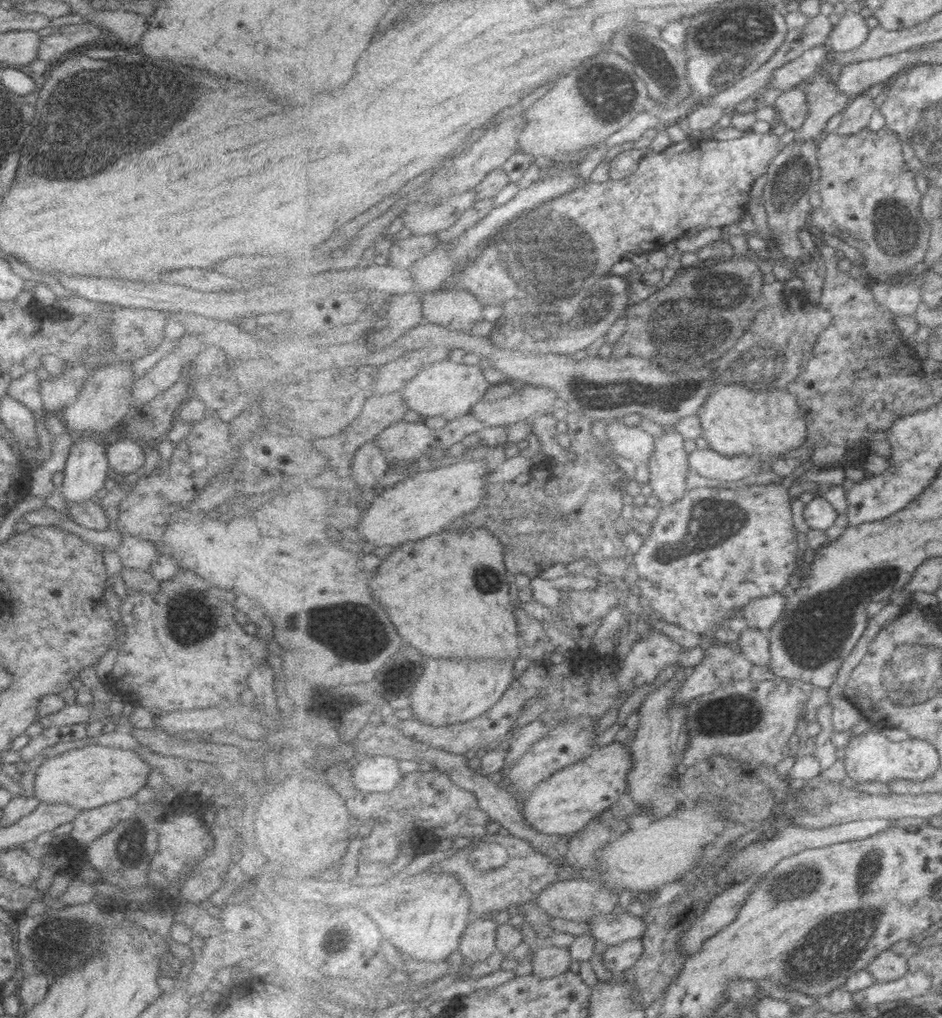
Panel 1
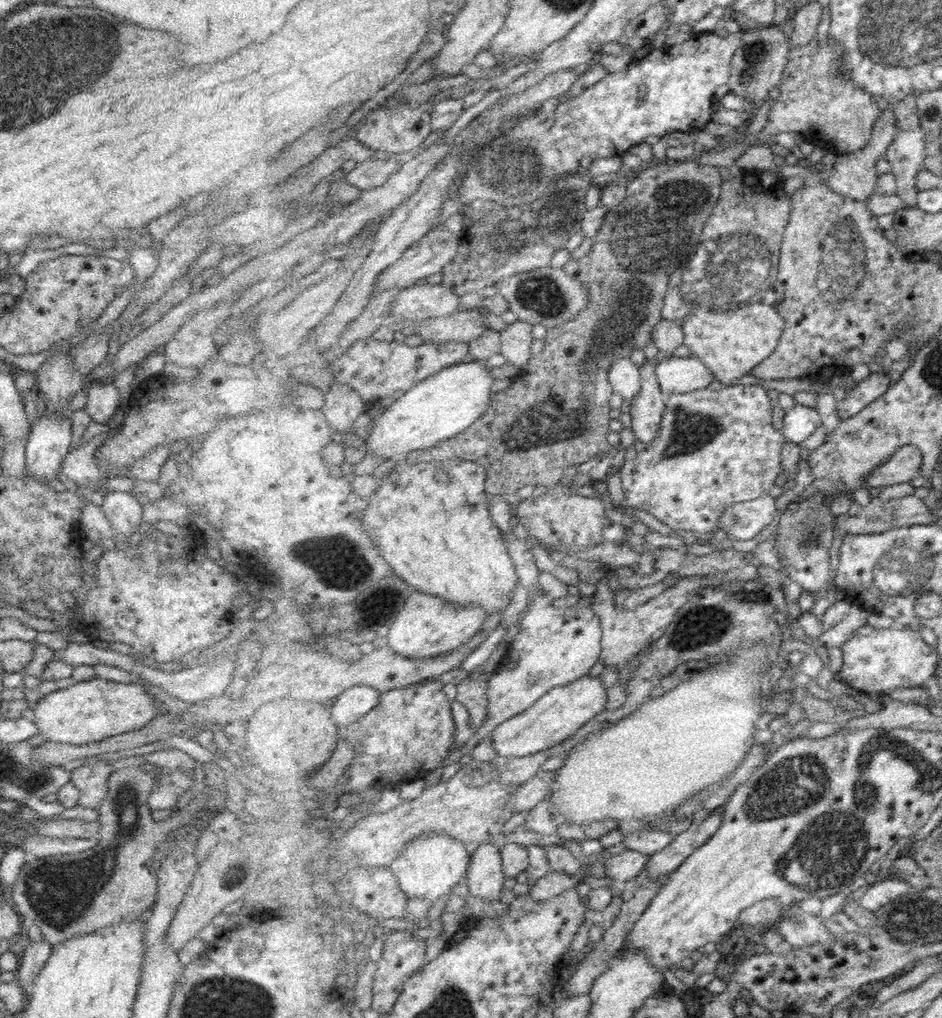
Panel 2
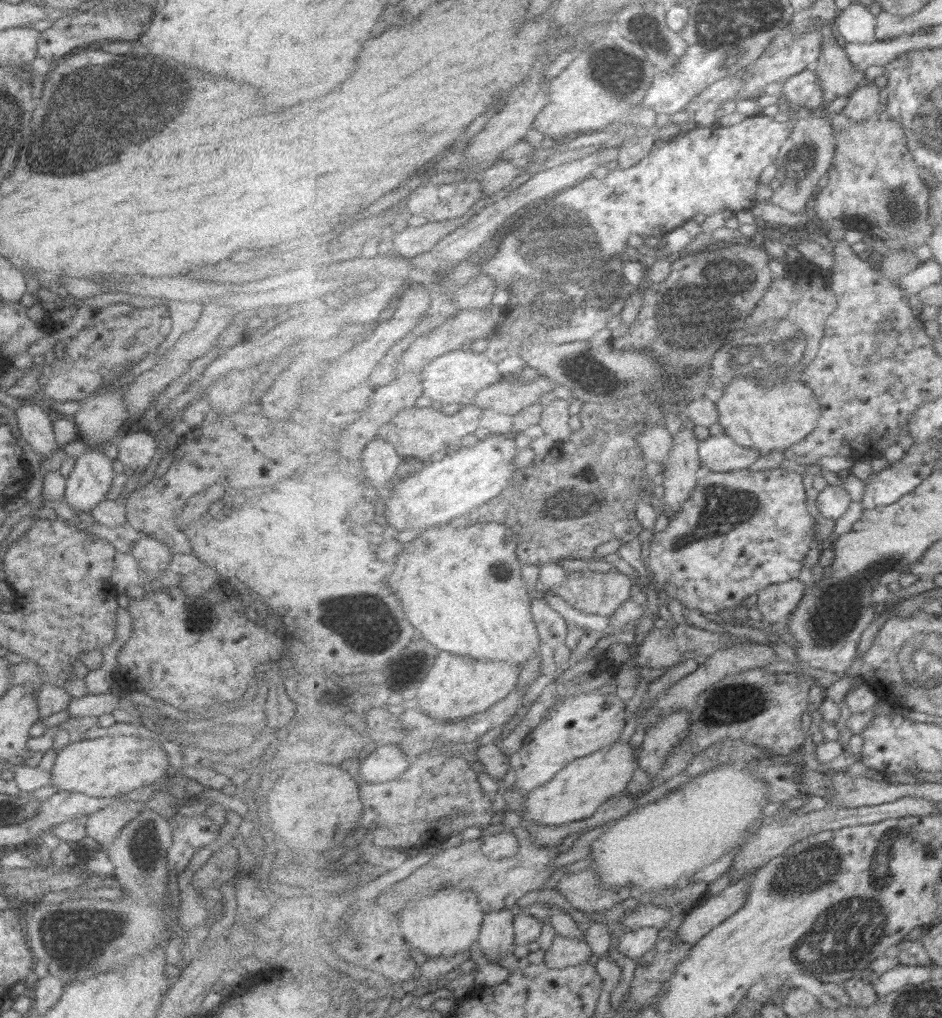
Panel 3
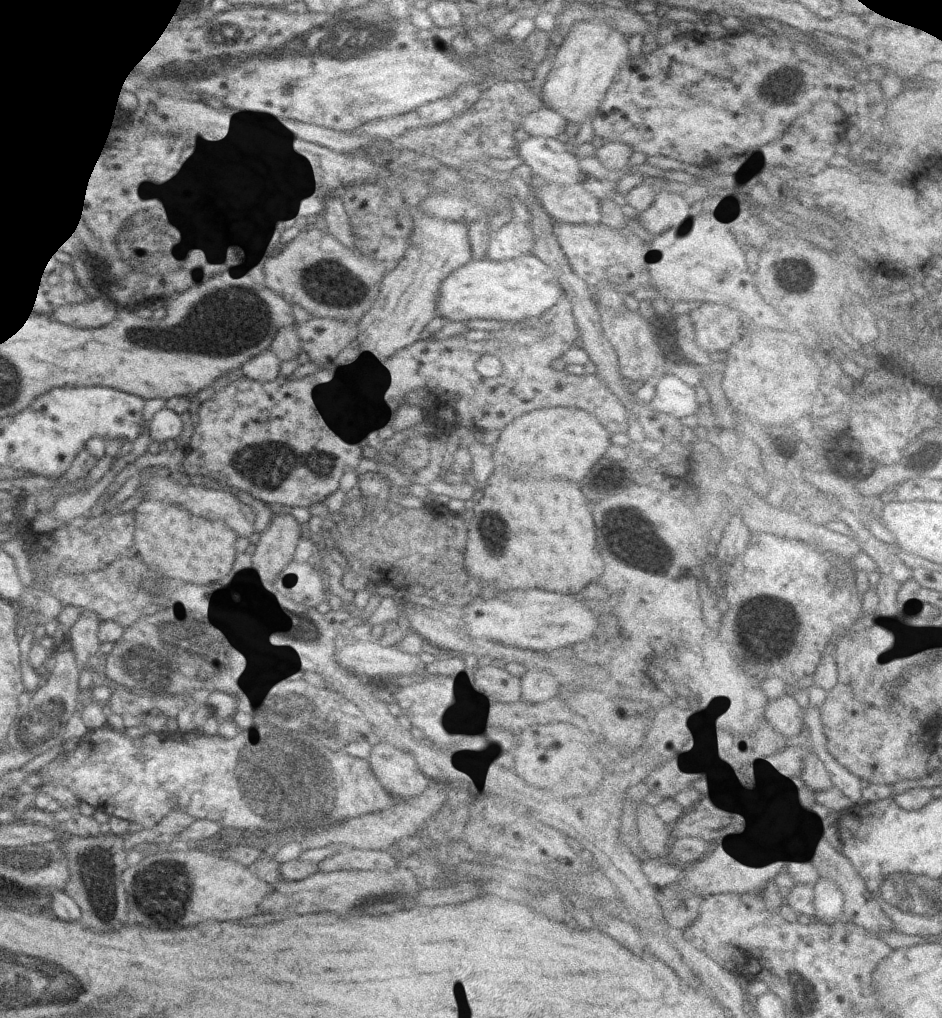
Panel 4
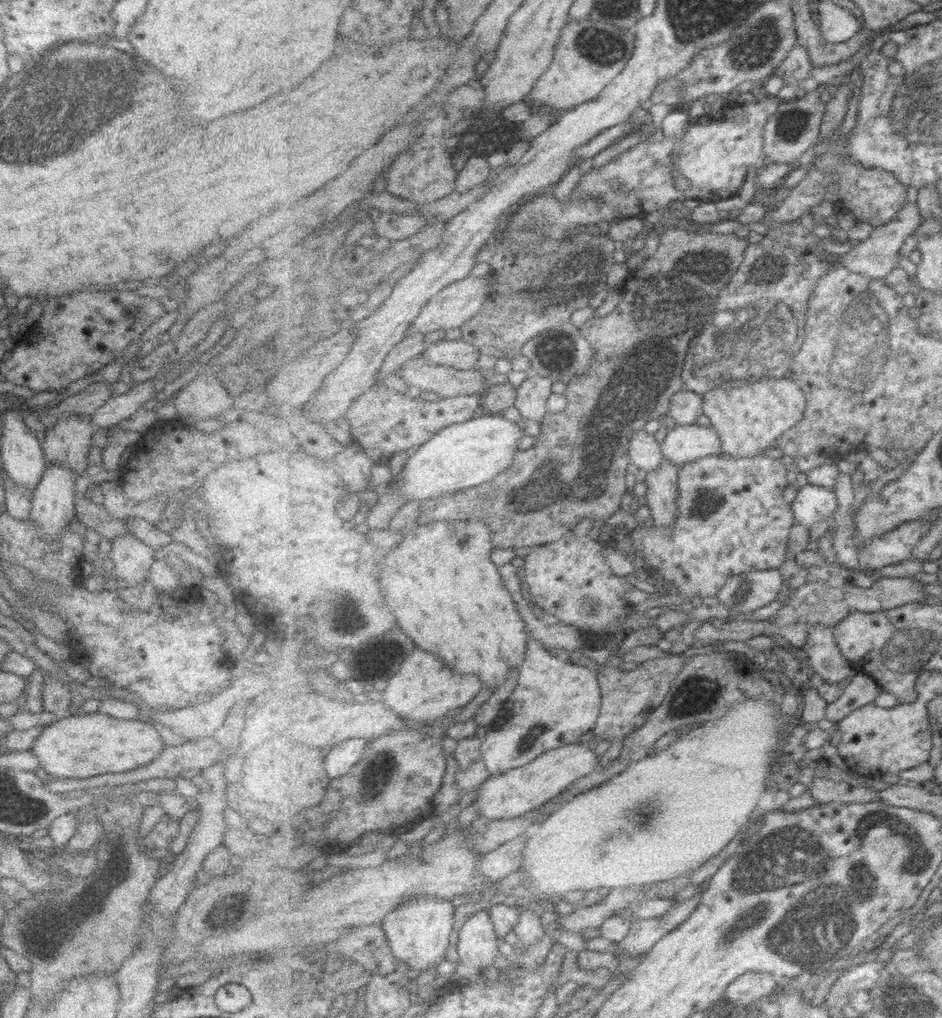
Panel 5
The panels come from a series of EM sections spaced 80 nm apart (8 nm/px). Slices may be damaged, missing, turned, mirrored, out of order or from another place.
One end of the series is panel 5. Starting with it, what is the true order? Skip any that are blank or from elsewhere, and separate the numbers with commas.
5, 2, 3, 1, 4

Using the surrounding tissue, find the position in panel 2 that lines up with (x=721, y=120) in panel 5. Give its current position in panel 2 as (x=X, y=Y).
(x=691, y=51)

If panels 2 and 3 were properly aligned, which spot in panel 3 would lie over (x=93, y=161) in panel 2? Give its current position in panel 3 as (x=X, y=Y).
(x=142, y=212)

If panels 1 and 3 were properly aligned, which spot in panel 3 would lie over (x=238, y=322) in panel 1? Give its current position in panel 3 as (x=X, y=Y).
(x=247, y=313)

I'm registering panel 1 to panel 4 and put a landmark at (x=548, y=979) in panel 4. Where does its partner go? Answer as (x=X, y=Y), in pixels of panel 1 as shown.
(x=221, y=202)

